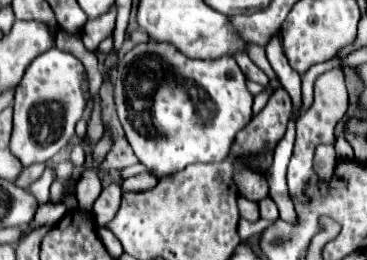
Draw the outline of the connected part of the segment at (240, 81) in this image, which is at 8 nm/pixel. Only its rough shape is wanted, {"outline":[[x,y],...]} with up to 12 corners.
{"outline":[[152,40],[120,58],[114,102],[164,178],[224,160],[254,96],[232,56]]}

